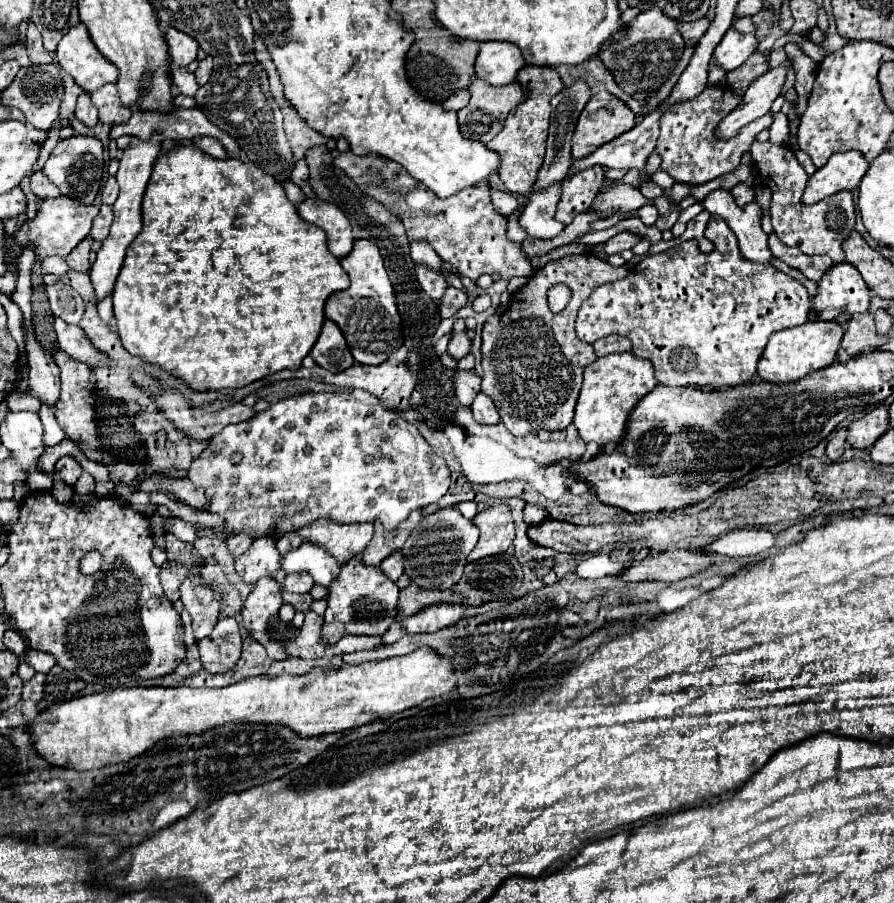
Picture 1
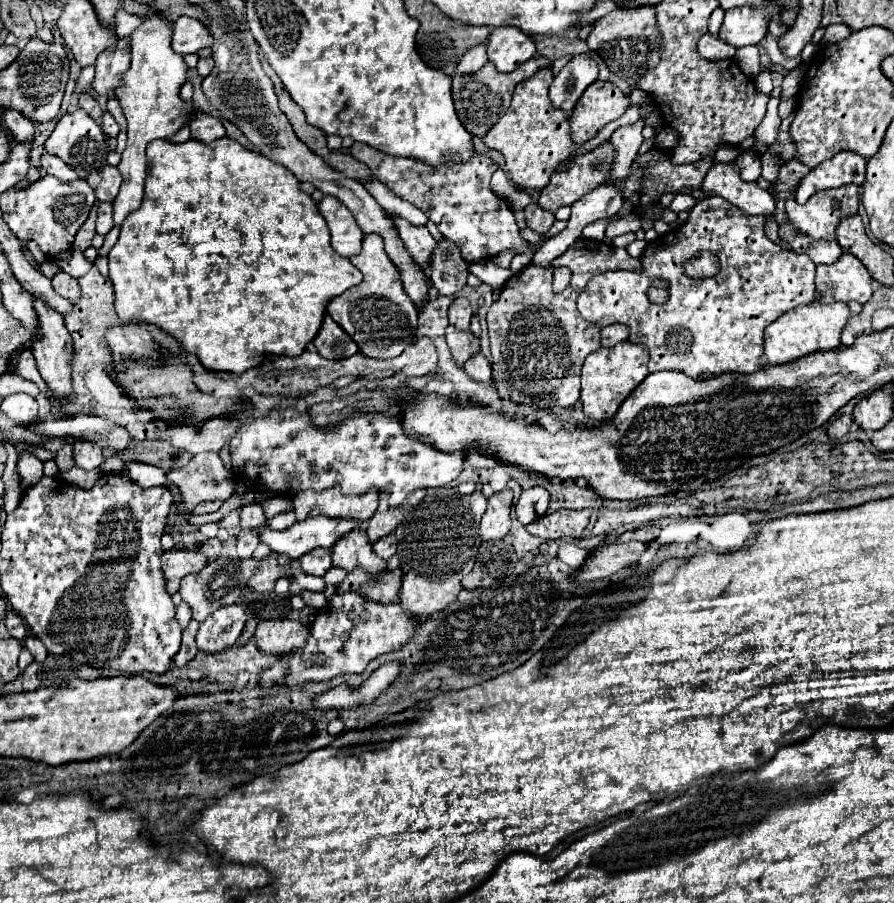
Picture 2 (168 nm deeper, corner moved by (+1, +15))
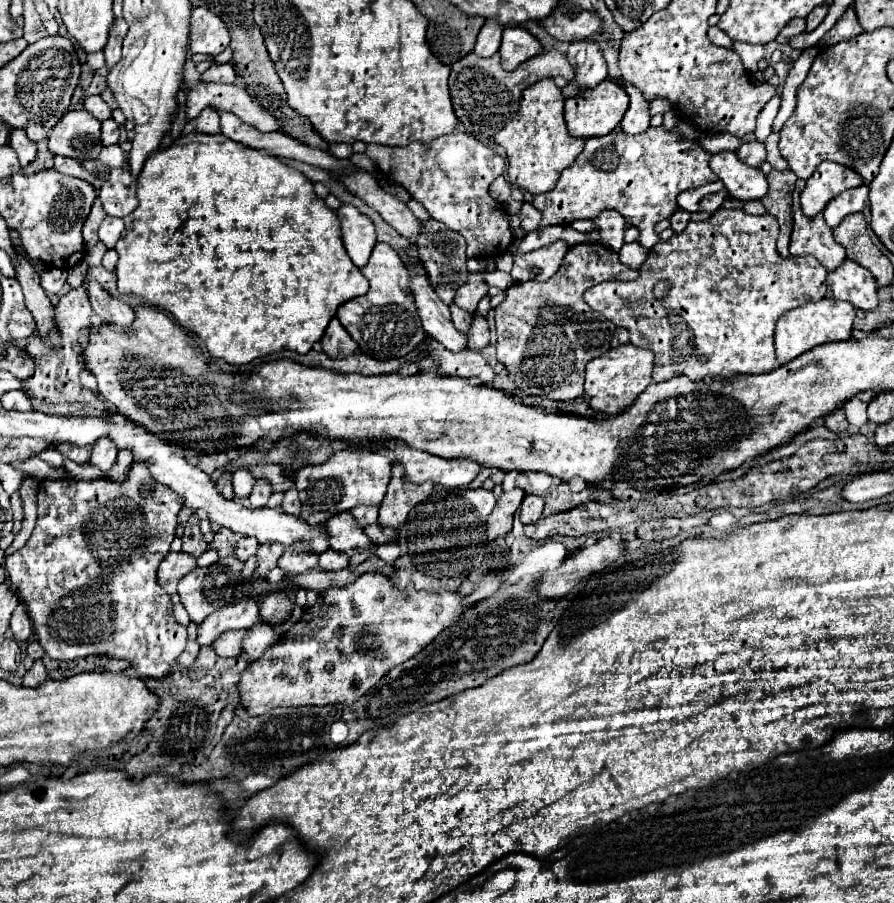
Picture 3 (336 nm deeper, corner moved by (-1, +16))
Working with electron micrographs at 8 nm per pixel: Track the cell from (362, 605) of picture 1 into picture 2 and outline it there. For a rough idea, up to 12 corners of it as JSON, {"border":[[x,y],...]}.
{"border":[[353,529],[333,545],[333,565],[369,573],[387,569],[367,533]]}

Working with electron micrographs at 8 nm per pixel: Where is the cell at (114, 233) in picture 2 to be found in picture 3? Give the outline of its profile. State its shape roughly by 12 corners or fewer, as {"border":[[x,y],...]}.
{"border":[[111,170],[99,188],[109,216],[137,208],[137,182],[129,170]]}

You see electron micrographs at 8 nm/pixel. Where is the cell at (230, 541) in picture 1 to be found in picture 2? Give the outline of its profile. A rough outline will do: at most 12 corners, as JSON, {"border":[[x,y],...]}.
{"border":[[259,503],[241,509],[241,529],[255,529],[265,523]]}

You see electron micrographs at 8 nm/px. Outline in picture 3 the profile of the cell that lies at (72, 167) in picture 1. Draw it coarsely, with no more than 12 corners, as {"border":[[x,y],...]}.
{"border":[[69,110],[49,136],[49,150],[97,160],[101,122]]}

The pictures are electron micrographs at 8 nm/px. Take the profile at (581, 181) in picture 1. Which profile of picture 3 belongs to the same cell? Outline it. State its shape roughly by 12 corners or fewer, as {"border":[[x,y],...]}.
{"border":[[661,126],[589,138],[539,230],[615,208],[655,244],[711,154]]}

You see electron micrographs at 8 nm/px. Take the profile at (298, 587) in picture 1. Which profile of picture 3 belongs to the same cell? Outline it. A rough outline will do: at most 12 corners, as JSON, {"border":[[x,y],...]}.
{"border":[[331,548],[319,554],[321,570],[347,568],[349,558]]}

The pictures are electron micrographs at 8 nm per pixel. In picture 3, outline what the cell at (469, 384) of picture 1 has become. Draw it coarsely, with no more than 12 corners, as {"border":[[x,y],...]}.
{"border":[[451,304],[451,318],[459,332],[467,334],[473,314]]}

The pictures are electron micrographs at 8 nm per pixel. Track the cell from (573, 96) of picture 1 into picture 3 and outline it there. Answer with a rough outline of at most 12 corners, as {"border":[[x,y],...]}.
{"border":[[573,42],[567,58],[575,76],[565,98],[597,86],[607,78],[599,44]]}

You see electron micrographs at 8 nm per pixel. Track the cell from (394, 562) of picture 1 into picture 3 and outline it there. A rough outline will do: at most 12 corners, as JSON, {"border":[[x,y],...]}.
{"border":[[377,524],[363,528],[375,546],[395,544],[395,530]]}

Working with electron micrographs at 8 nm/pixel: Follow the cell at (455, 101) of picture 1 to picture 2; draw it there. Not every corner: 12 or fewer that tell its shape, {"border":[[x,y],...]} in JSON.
{"border":[[475,45],[457,65],[461,73],[475,73],[487,63],[487,45]]}

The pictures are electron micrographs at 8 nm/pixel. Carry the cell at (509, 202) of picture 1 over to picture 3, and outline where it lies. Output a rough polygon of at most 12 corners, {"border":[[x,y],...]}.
{"border":[[505,176],[491,184],[489,192],[497,202],[511,198],[511,186]]}

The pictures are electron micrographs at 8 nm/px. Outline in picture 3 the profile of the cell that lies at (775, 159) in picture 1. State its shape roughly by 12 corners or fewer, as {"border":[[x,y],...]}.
{"border":[[867,184],[841,192],[823,210],[835,228],[847,214],[861,212]]}

